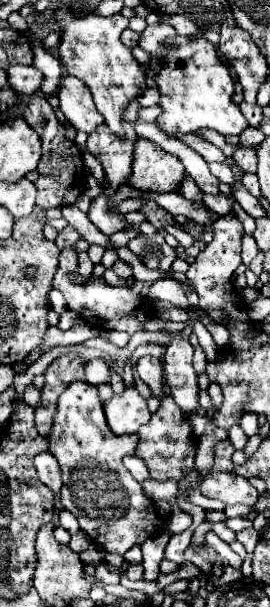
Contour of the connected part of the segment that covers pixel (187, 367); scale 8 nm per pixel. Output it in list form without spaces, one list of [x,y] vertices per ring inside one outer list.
[[[170,333],[170,343],[164,359],[164,371],[168,375],[166,383],[172,387],[172,397],[184,413],[198,409],[198,381],[192,367],[192,355],[194,347],[184,333]]]

